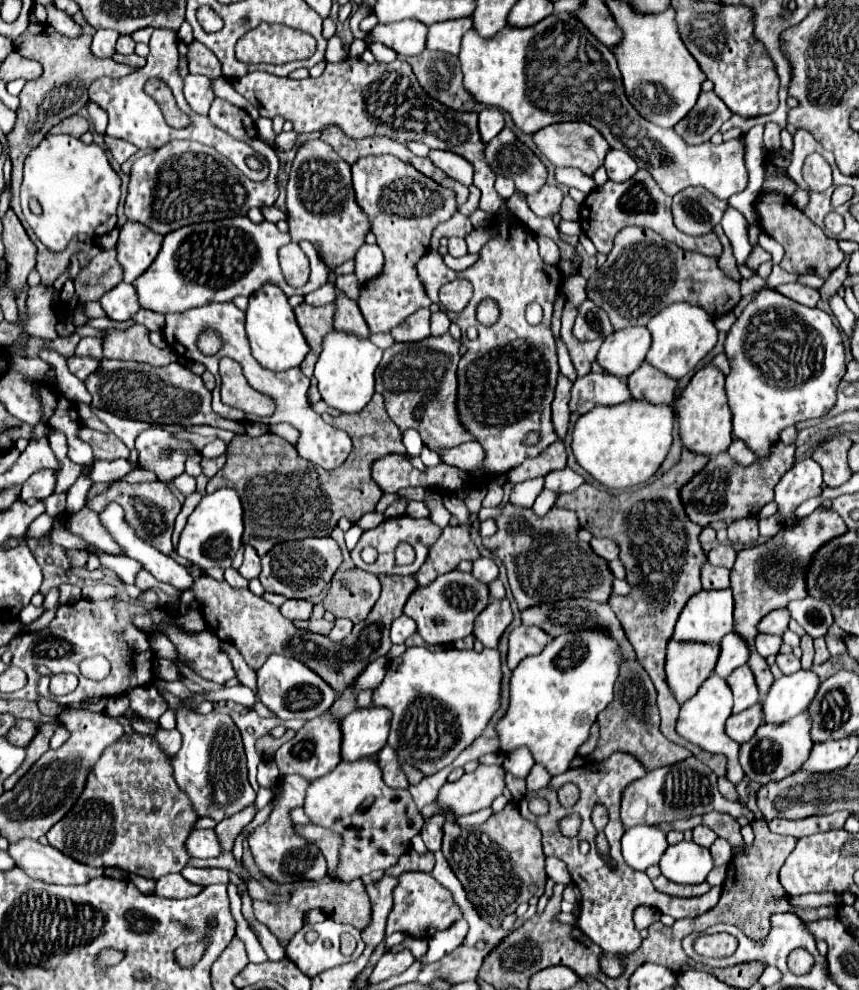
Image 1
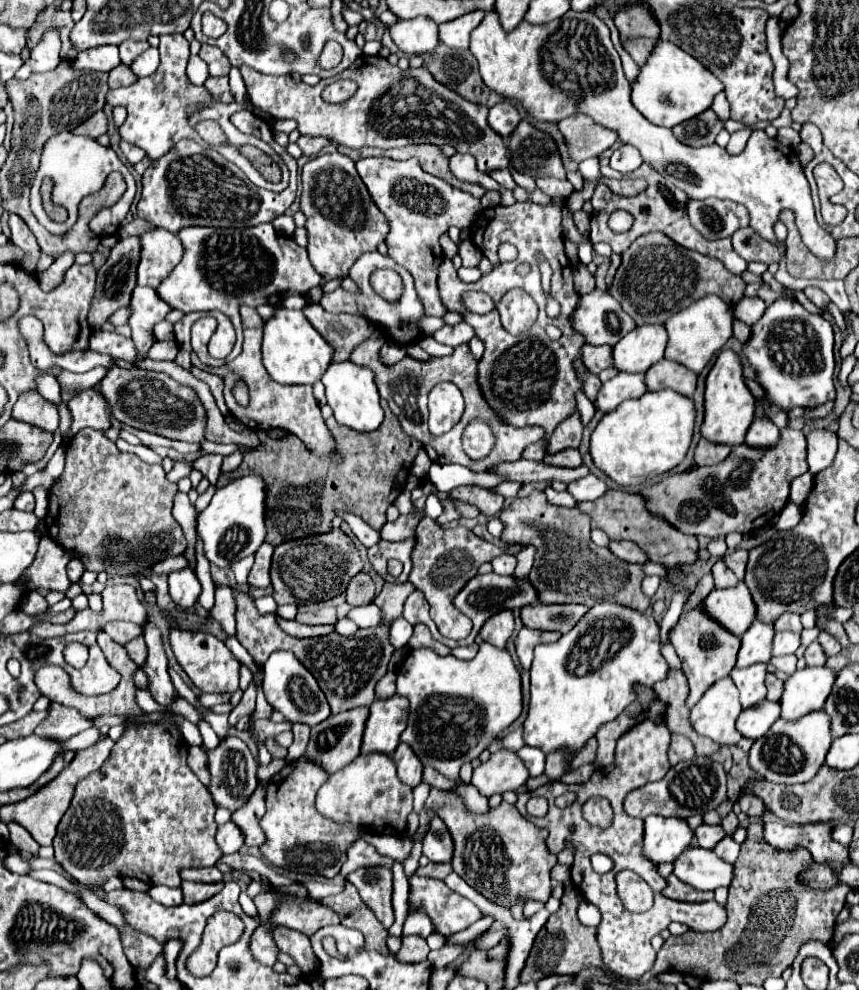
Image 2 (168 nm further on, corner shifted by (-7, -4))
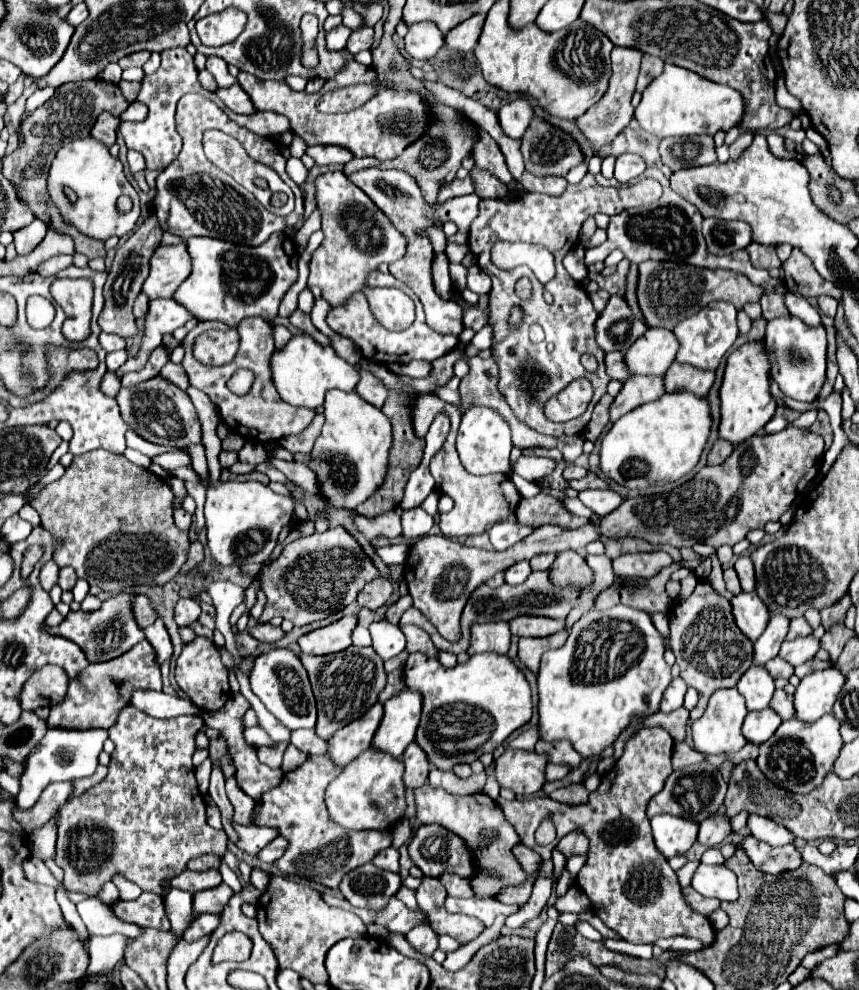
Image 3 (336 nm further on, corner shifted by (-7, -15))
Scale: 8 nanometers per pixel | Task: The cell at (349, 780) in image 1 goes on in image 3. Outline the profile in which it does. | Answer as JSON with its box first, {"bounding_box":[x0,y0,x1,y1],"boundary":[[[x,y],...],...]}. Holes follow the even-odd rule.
{"bounding_box":[325,747,405,829],"boundary":[[[375,747],[365,749],[357,759],[343,767],[341,775],[333,779],[325,791],[331,819],[347,829],[391,829],[405,813],[405,785],[401,777],[401,759]]]}

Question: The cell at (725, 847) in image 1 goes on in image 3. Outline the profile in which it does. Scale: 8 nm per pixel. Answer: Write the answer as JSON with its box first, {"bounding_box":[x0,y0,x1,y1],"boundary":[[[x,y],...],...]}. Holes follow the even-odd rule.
{"bounding_box":[701,847,725,865],"boundary":[[[711,847],[711,849],[707,849],[707,851],[703,853],[701,863],[705,863],[705,865],[723,865],[723,863],[725,863],[725,857],[721,855],[719,847]]]}

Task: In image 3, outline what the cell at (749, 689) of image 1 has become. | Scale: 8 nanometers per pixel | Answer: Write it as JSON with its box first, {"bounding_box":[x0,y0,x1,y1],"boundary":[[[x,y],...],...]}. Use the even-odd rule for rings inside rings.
{"bounding_box":[737,665,775,711],"boundary":[[[751,665],[751,669],[739,679],[737,689],[745,697],[749,711],[761,711],[769,705],[775,693],[775,681],[765,667]]]}

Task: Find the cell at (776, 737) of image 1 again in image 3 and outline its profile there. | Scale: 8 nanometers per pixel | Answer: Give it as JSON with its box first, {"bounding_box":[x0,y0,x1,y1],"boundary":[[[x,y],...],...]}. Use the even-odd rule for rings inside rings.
{"bounding_box":[757,713,843,793],"boundary":[[[833,713],[823,715],[815,723],[805,723],[801,719],[789,719],[779,725],[779,729],[759,747],[757,765],[775,785],[791,793],[809,793],[821,785],[823,777],[831,771],[843,739],[839,735],[839,721]]]}

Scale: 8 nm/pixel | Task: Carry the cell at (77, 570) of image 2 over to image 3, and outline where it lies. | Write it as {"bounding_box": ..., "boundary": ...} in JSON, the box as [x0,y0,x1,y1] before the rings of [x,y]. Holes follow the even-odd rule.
{"bounding_box":[57,567,77,591],"boundary":[[[63,567],[59,569],[59,581],[57,585],[63,589],[63,591],[71,591],[73,585],[77,581],[77,575],[75,575],[75,569],[73,567]]]}

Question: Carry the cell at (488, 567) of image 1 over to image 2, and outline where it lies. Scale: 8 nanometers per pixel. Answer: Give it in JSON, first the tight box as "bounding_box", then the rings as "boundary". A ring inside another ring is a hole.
{"bounding_box":[491,554,517,576],"boundary":[[[501,554],[495,560],[491,560],[491,564],[493,564],[493,572],[495,574],[499,574],[499,576],[511,576],[511,572],[515,570],[517,560],[515,560],[513,554]]]}

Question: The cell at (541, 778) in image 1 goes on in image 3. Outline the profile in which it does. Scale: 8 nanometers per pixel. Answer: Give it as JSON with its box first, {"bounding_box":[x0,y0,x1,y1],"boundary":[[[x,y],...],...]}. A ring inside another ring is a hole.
{"bounding_box":[535,739,581,767],"boundary":[[[539,739],[535,745],[537,753],[547,753],[551,763],[567,763],[571,767],[579,767],[581,763],[581,755],[573,749],[571,741],[561,739],[561,741],[545,741]]]}

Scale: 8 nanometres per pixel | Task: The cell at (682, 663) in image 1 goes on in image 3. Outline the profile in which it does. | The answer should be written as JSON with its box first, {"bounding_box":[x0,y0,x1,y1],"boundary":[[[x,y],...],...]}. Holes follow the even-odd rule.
{"bounding_box":[665,579,753,721],"boundary":[[[699,579],[695,591],[685,601],[675,603],[669,613],[669,635],[665,645],[675,653],[683,681],[699,693],[699,703],[691,711],[691,721],[703,715],[709,697],[717,689],[735,687],[753,663],[753,643],[735,625],[731,609],[729,599],[721,597],[707,579]]]}

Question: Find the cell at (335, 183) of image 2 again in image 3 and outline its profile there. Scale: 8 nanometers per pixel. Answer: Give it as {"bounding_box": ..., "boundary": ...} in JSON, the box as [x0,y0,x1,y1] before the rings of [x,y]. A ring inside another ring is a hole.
{"bounding_box":[309,171,407,307],"boundary":[[[343,171],[317,177],[317,207],[323,215],[325,241],[309,261],[309,285],[317,285],[331,307],[343,305],[353,293],[365,289],[367,275],[381,263],[395,263],[405,255],[407,239],[379,211],[379,207],[353,185]]]}

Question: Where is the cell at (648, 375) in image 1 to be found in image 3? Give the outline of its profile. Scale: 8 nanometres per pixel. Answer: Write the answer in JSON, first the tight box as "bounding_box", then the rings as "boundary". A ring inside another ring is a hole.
{"bounding_box":[665,361,715,397],"boundary":[[[675,361],[665,373],[665,389],[671,391],[691,391],[699,397],[705,397],[715,381],[715,371],[703,371],[687,363]]]}

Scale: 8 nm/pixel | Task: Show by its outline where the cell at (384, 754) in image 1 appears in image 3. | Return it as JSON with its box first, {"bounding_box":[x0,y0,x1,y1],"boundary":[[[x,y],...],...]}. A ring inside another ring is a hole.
{"bounding_box":[401,741,429,789],"boundary":[[[413,741],[405,749],[401,761],[405,765],[405,775],[403,775],[405,787],[409,787],[409,789],[423,787],[427,783],[427,775],[429,775],[429,759],[423,753],[423,749]]]}

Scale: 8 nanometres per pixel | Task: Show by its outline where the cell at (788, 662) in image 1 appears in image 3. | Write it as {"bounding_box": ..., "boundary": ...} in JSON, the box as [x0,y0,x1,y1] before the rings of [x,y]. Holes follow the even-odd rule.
{"bounding_box":[765,657,793,679],"boundary":[[[775,657],[775,659],[767,661],[765,669],[767,669],[775,679],[777,679],[777,677],[785,677],[785,679],[789,679],[789,677],[793,675],[793,665],[787,663],[787,661],[781,659],[781,657]]]}

